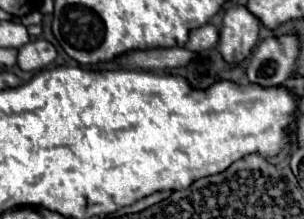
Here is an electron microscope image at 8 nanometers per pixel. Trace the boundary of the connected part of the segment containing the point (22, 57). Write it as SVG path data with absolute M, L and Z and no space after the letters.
M36 39L28 41L18 51L18 65L22 71L34 71L44 67L44 51L46 51L46 65L50 65L56 59L56 49L50 41Z

